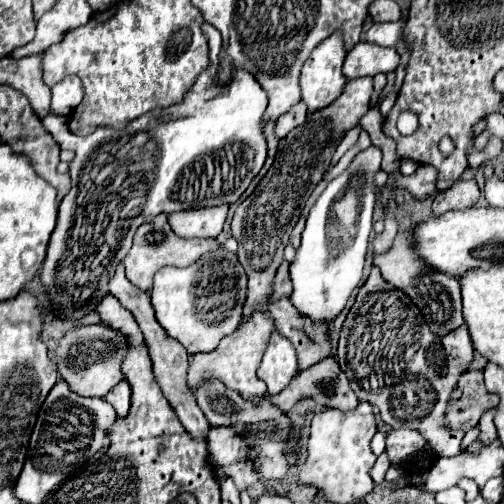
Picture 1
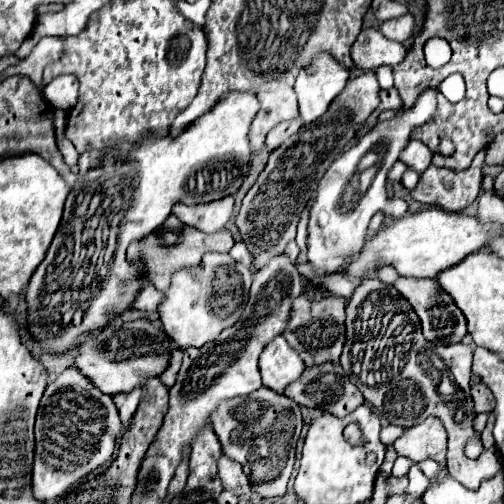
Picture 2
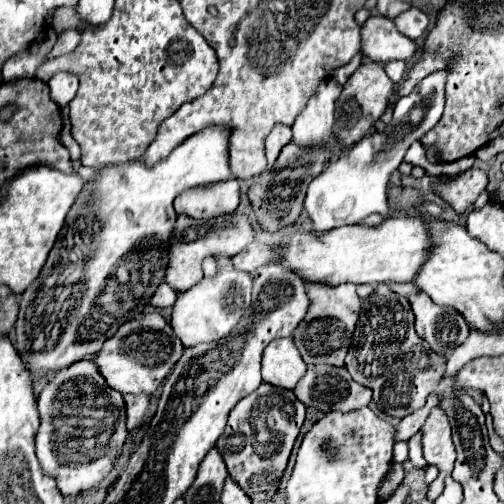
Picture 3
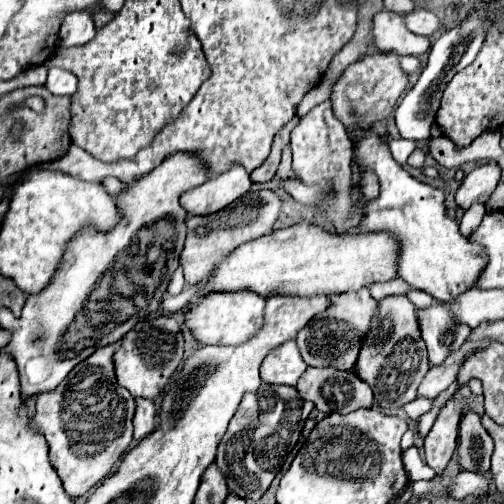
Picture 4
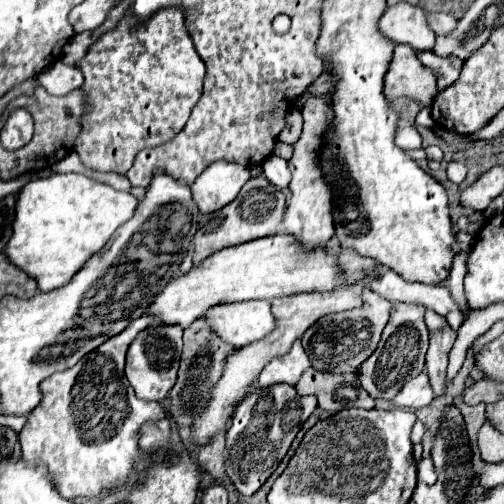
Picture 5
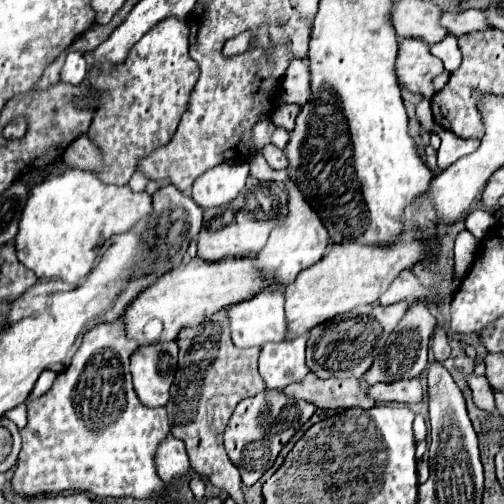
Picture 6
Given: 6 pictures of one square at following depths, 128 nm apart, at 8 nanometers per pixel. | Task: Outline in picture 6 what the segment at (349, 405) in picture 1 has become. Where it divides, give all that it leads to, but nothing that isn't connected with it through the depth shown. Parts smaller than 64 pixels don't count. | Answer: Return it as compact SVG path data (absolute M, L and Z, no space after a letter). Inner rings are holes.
M308 372L304 380L286 386L284 392L292 398L302 398L326 410L328 408L352 408L352 406L360 406L360 408L376 406L376 402L366 394L364 386L356 378L320 380L316 374Z

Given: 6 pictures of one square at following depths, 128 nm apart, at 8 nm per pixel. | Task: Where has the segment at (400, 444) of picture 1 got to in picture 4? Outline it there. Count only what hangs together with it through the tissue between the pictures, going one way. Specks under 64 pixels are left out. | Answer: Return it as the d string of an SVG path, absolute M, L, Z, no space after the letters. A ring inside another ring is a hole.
M452 398L442 408L440 414L428 432L424 440L424 452L426 452L426 464L442 476L446 472L446 466L452 458L452 452L456 448L458 440L458 422L462 416L462 410L466 408L466 400Z

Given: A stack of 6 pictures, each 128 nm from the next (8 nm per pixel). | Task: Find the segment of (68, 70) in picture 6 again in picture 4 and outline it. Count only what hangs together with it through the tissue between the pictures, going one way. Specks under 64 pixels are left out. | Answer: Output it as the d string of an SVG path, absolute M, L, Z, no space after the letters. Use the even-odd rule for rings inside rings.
M50 68L48 70L48 80L46 80L46 88L56 94L56 96L72 96L76 92L78 86L78 78L62 68Z

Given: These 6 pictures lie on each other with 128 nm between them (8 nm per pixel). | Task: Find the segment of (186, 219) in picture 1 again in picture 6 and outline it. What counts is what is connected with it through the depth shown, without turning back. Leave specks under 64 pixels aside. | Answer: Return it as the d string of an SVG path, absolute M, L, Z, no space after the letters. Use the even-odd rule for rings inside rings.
M224 162L196 178L192 186L192 200L200 208L216 208L232 202L244 188L248 178L246 162Z

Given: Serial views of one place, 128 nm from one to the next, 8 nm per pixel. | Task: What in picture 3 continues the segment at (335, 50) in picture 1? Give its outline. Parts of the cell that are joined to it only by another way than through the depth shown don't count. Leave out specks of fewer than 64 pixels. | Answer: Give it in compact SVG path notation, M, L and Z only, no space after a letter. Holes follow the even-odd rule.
M324 80L320 82L318 90L308 98L306 108L296 118L292 132L294 142L302 148L306 146L324 146L334 152L336 160L342 152L348 148L340 148L338 142L332 138L332 124L334 124L334 102L338 100L342 92L342 86L336 84L336 80Z

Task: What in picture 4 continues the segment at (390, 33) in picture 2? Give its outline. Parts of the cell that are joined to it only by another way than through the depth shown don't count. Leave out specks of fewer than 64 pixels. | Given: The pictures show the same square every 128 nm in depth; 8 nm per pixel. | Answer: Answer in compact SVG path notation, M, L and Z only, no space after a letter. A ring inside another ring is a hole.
M414 8L410 14L404 16L404 24L408 26L410 32L420 34L420 36L432 36L438 32L438 18L436 14L424 10L424 8Z

